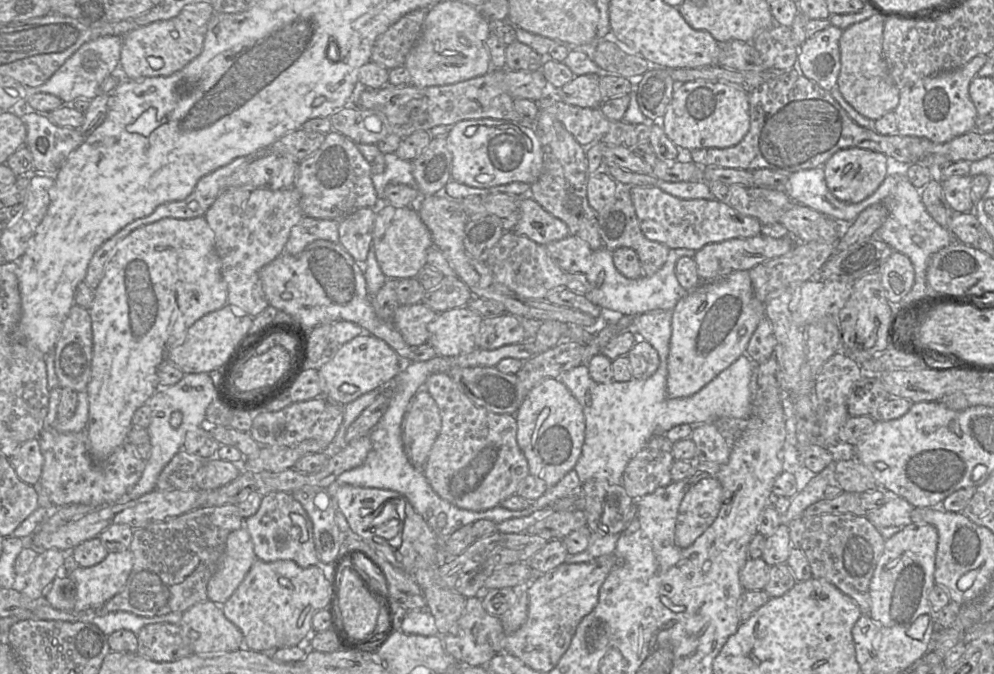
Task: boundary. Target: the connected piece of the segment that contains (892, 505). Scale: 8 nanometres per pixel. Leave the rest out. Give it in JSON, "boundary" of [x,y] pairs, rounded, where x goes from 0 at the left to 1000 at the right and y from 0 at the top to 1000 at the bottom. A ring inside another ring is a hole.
{"boundary":[[[890,730],[892,731],[892,745],[885,754],[872,758],[872,770],[880,782],[911,780],[918,776],[916,760],[920,752],[900,731]]]}

